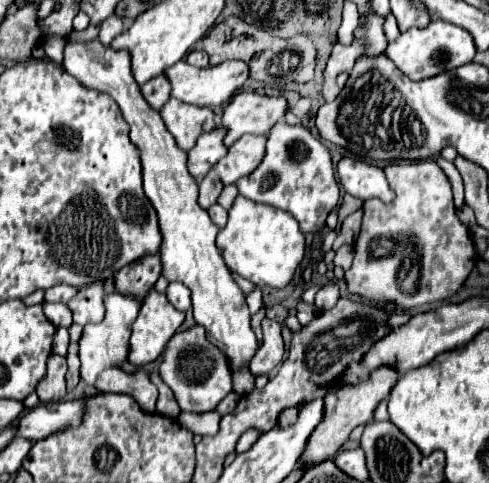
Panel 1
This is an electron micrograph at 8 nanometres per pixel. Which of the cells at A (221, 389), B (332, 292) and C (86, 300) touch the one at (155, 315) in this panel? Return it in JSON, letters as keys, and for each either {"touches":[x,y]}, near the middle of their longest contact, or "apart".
{"A":{"touches":[168,340]},"B":"apart","C":"apart"}

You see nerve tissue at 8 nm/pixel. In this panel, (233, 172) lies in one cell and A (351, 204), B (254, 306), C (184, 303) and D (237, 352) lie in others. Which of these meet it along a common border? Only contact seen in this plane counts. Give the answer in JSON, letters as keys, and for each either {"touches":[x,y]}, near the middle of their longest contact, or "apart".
{"A":"apart","B":"apart","C":"apart","D":{"touches":[197,198]}}

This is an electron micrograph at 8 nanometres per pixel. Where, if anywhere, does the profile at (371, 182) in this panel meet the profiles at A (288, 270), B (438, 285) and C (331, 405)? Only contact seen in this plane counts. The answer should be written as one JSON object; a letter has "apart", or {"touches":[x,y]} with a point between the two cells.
{"A":"apart","B":{"touches":[390,189]},"C":"apart"}

